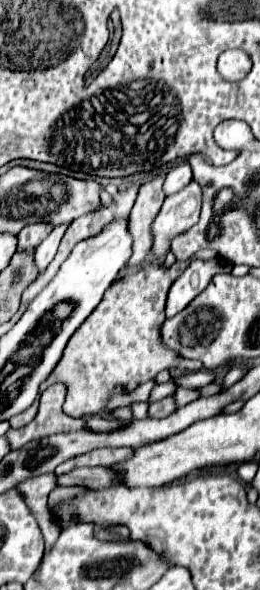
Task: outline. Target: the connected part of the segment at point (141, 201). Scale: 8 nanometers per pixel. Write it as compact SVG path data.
M163 175L155 177L153 181L145 183L139 187L139 195L137 201L131 209L129 215L129 235L133 237L133 253L127 261L127 267L141 267L141 263L145 261L149 249L151 249L151 223L155 219L155 215L159 213L159 207L163 205L165 193L163 193Z

